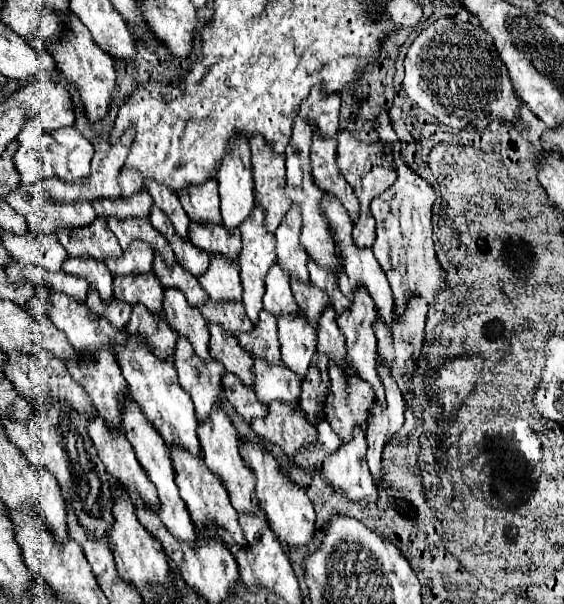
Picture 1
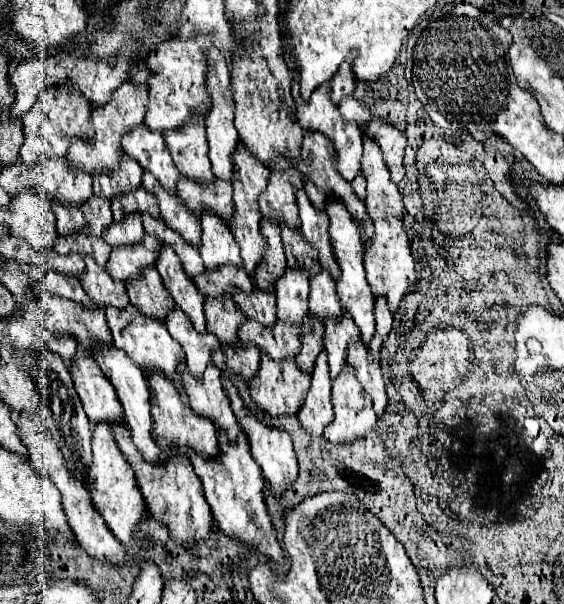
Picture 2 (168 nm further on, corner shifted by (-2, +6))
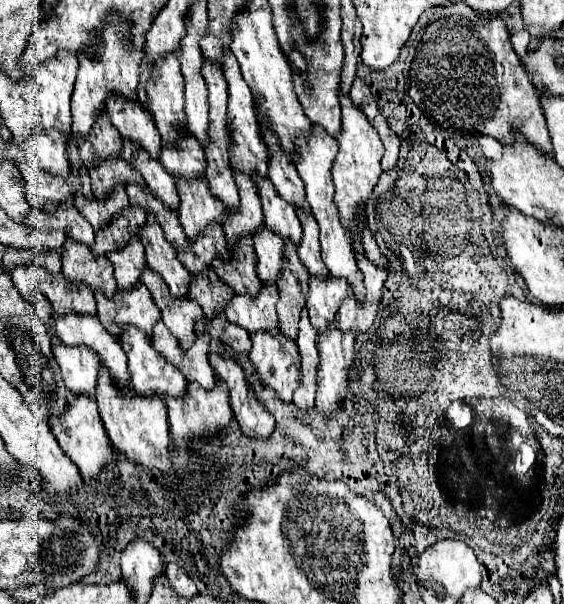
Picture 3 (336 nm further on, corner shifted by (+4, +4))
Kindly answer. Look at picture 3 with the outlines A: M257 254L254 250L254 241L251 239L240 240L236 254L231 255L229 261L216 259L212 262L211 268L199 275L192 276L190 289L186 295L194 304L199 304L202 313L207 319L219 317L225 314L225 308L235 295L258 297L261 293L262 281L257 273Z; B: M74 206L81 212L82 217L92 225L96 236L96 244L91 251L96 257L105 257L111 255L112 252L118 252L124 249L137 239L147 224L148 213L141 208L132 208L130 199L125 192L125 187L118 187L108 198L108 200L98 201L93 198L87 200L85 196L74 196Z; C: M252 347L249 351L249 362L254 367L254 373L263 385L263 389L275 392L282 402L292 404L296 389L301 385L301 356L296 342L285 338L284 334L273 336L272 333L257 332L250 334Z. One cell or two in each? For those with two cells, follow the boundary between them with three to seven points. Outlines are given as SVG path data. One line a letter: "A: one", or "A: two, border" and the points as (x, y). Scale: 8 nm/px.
A: two, border (212, 267), (213, 271), (236, 293)
B: two, border (130, 206), (113, 222), (110, 222), (102, 230), (95, 232)
C: one

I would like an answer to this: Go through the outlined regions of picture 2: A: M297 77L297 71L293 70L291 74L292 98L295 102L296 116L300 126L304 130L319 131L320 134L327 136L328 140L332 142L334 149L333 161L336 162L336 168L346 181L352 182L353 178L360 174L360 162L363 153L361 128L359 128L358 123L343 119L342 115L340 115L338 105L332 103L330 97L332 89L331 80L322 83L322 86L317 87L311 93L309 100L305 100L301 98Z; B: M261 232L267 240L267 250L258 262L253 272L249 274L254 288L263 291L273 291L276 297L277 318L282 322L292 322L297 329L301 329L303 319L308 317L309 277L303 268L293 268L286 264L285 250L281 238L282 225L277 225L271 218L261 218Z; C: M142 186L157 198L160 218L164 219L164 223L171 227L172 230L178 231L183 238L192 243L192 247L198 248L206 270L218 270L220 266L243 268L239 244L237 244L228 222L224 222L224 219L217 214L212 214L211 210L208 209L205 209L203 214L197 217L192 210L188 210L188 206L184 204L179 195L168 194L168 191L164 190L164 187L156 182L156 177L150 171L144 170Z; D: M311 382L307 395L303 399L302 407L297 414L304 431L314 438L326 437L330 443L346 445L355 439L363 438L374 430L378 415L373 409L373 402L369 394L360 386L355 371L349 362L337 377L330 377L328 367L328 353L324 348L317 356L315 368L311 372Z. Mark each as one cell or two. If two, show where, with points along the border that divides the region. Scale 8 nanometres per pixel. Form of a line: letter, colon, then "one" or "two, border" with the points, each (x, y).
A: one
B: two, border (286, 264), (283, 273), (275, 280), (273, 290)
C: two, border (199, 217), (200, 240), (198, 248)
D: two, border (332, 378), (330, 403), (333, 417), (323, 430), (323, 435)

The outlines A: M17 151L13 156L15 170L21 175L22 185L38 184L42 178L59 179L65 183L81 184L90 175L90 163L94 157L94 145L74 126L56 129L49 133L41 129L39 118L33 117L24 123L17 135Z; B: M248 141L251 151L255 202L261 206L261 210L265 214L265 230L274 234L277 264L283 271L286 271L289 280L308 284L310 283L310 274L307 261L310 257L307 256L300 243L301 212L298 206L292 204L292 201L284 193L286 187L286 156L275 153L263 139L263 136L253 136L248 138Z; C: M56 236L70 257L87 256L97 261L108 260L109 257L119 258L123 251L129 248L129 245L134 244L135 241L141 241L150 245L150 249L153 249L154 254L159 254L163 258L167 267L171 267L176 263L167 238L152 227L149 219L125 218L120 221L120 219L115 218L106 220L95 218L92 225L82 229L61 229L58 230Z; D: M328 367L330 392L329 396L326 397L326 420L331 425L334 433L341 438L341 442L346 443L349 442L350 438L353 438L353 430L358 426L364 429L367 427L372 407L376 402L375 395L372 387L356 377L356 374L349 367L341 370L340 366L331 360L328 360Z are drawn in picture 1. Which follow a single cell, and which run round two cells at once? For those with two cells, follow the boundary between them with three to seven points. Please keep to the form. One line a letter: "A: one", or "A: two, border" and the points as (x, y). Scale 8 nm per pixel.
A: one
B: two, border (292, 204), (274, 230), (274, 234)
C: two, border (106, 220), (108, 228), (115, 235), (119, 246), (123, 250)
D: one

